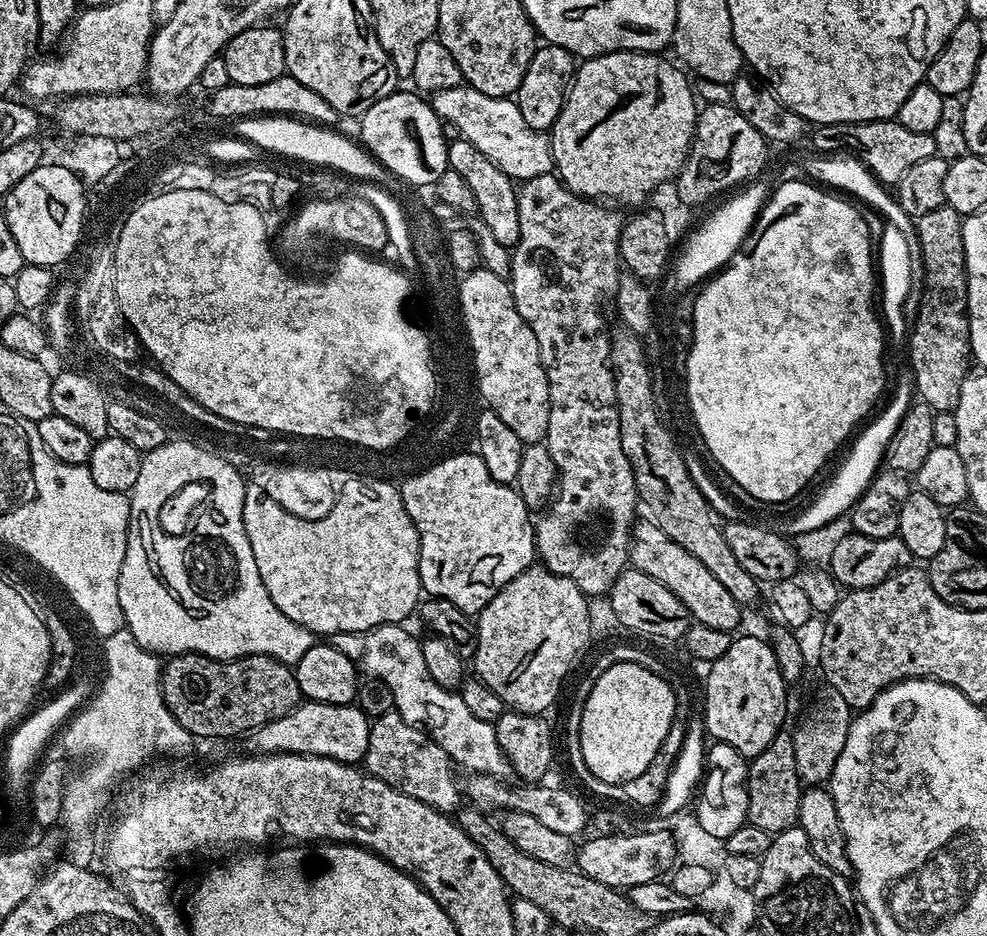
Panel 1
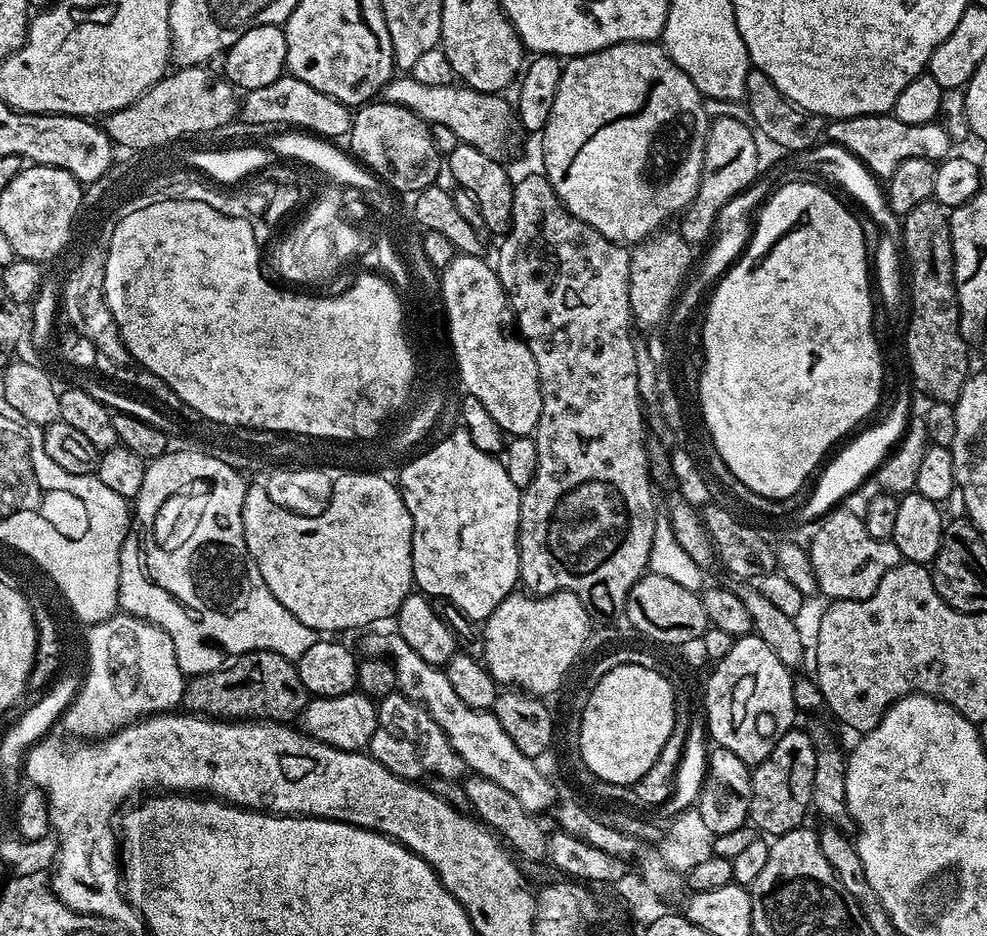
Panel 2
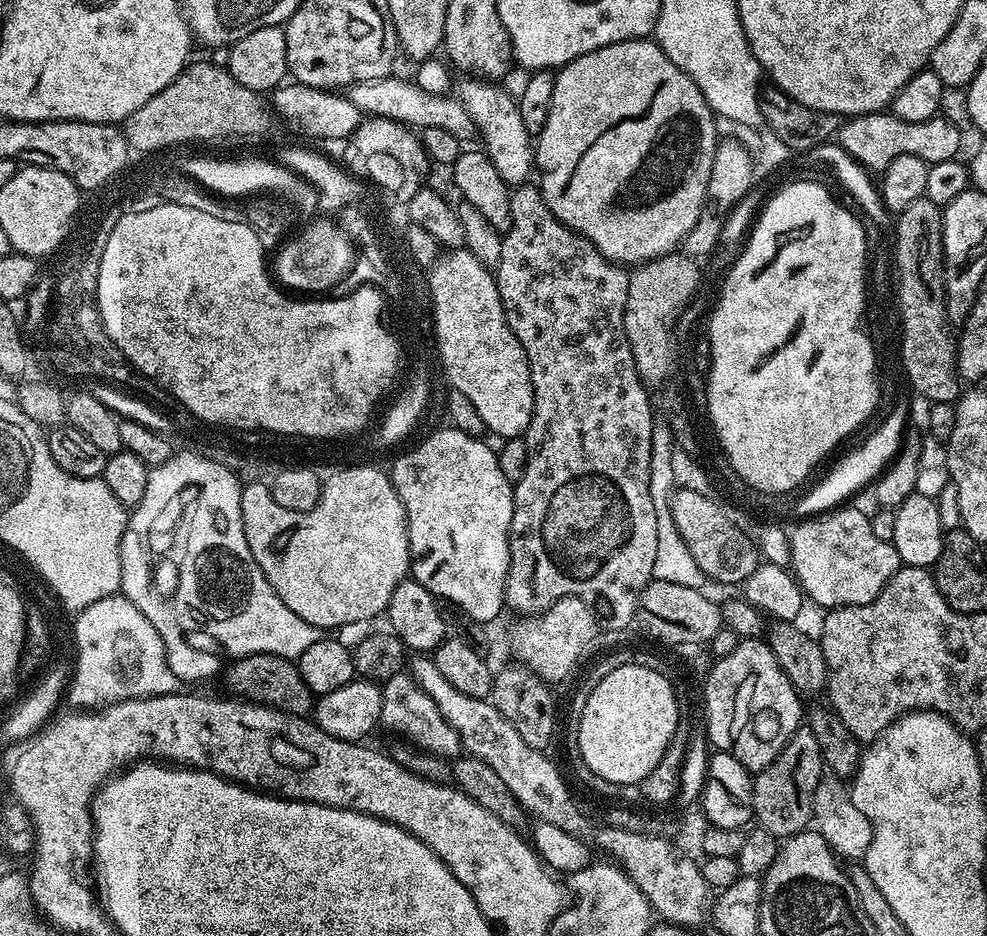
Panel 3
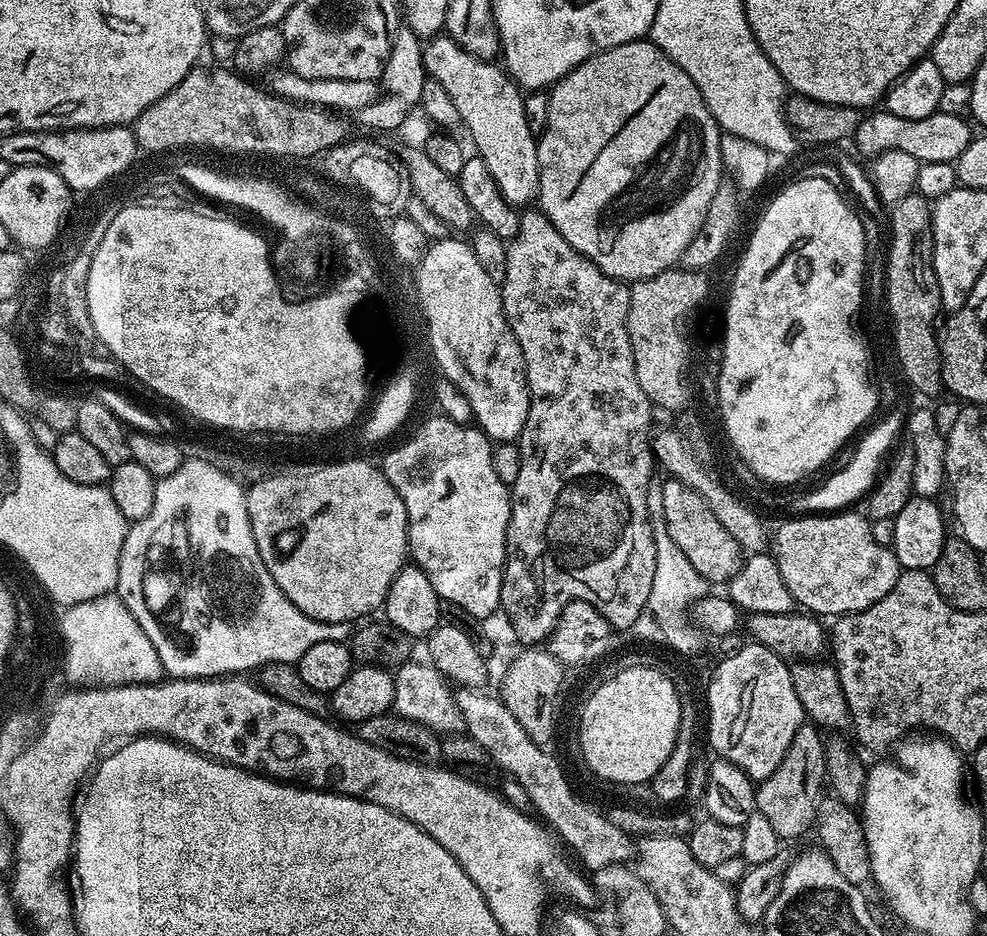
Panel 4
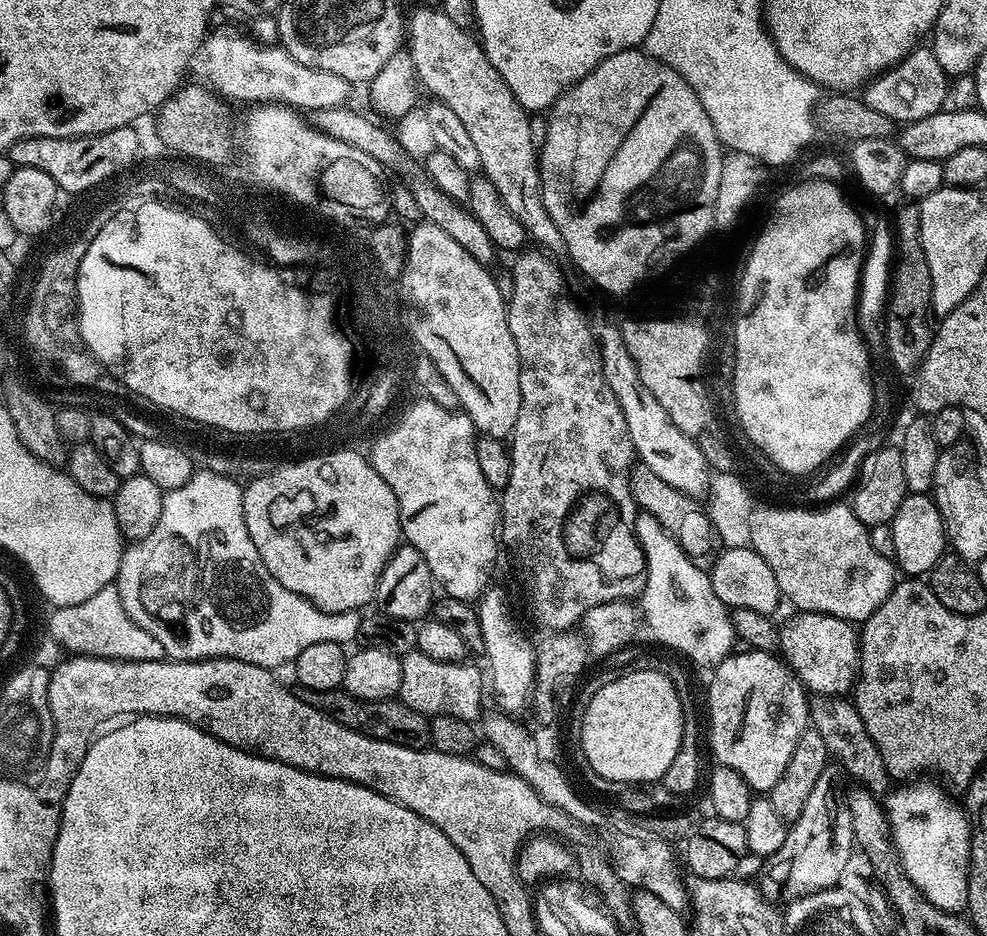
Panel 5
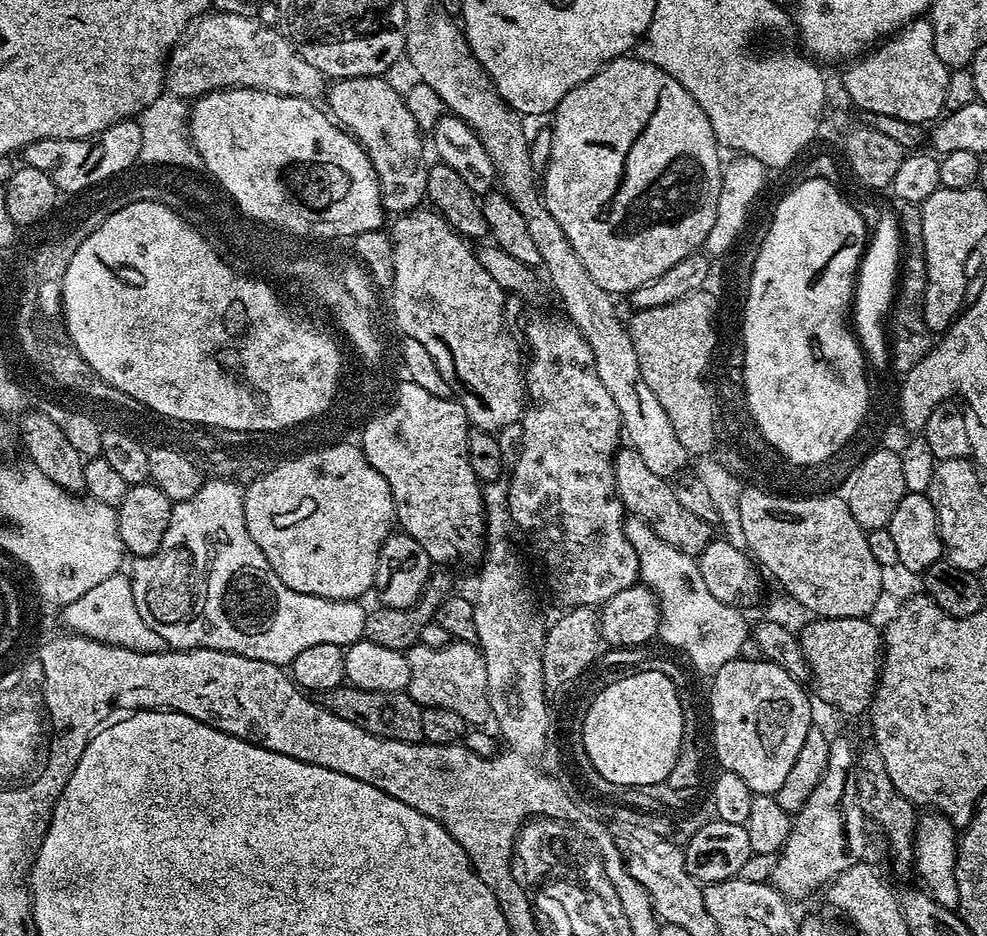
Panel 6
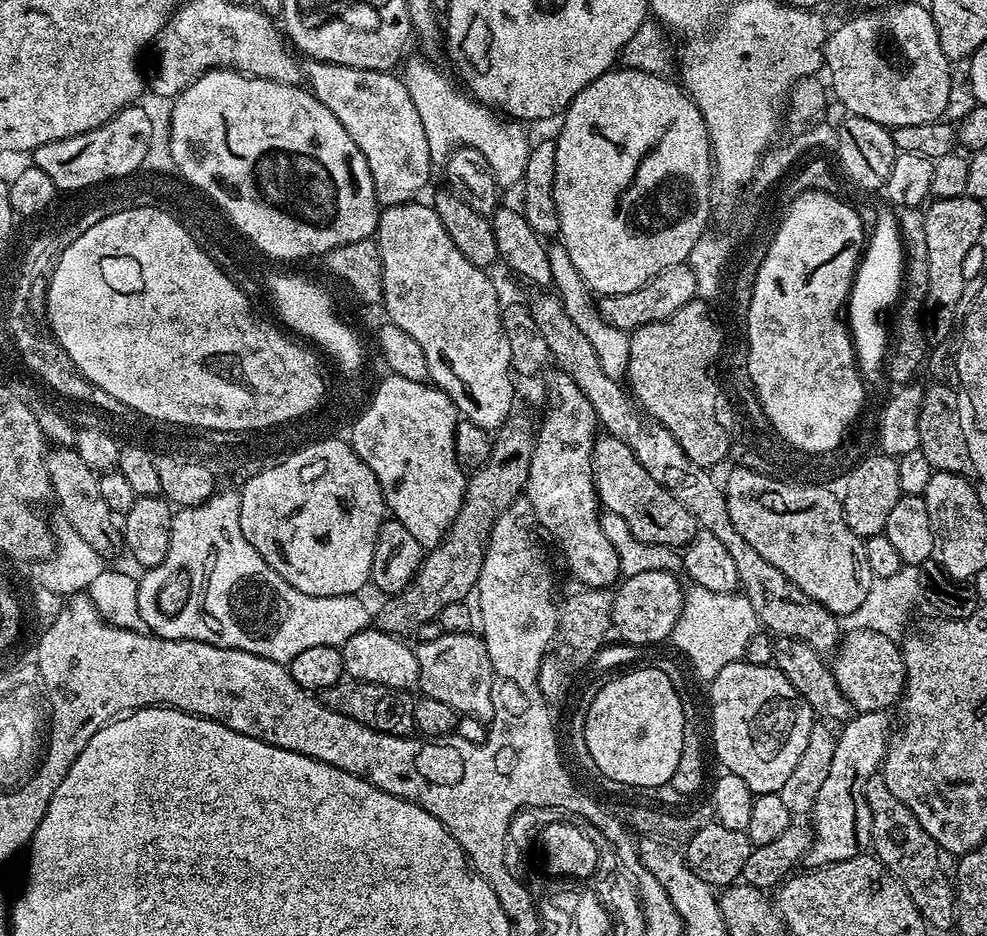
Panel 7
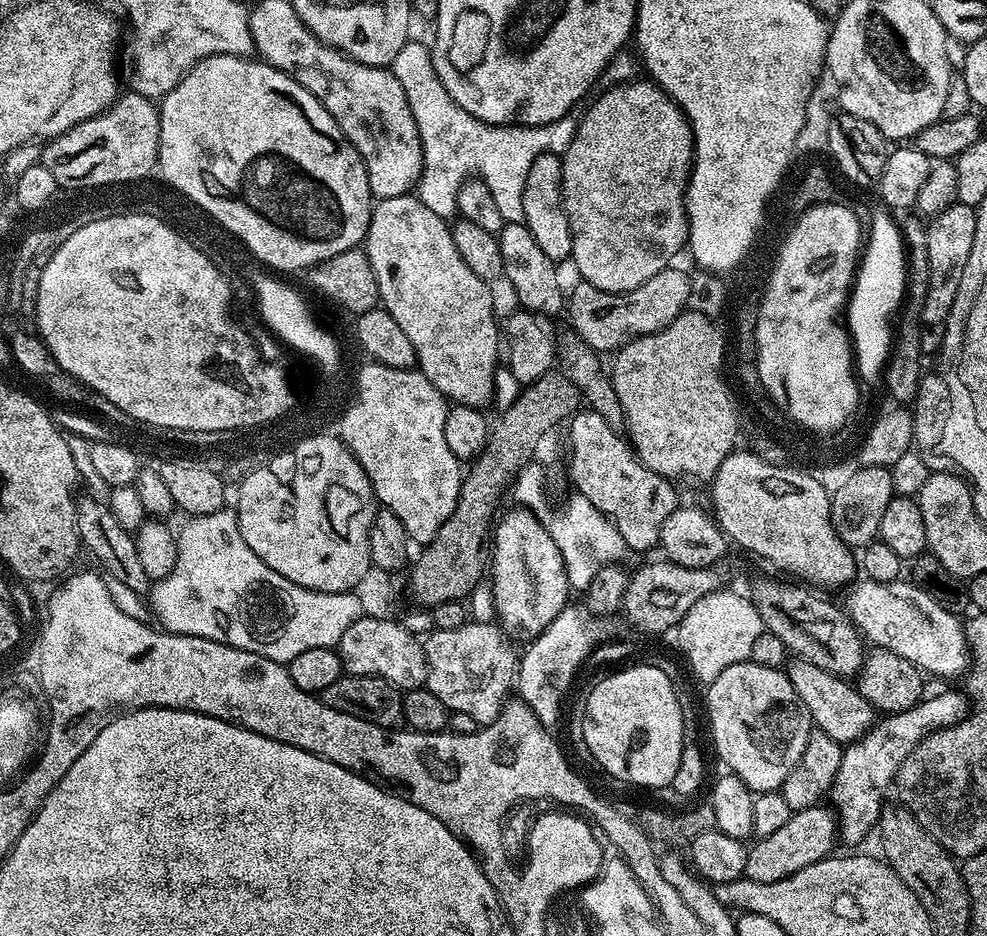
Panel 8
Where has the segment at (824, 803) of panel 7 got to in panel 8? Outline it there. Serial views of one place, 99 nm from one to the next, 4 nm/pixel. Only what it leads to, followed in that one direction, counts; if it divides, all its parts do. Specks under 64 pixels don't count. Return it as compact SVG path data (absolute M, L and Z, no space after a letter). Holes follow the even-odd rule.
M963 691L940 692L937 696L930 696L920 699L910 710L877 719L861 740L844 748L842 766L838 766L830 793L838 817L838 836L843 843L845 840L848 844L860 844L871 828L873 831L885 803L884 795L893 787L900 764L910 758L920 741L931 732L954 726L968 717L970 701Z

